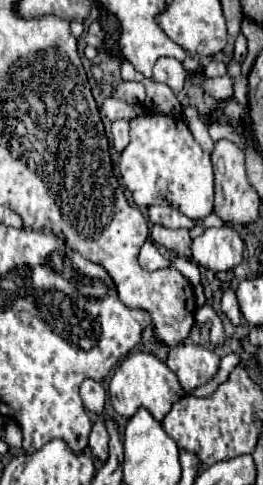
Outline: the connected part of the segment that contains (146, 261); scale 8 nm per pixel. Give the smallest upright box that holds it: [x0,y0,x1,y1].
[138,240,170,270]

